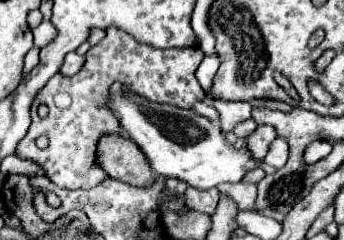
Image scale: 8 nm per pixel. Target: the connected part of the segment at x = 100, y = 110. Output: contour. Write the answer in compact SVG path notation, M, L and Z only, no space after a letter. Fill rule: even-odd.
M111 26L105 38L87 52L85 66L71 78L55 74L35 96L31 106L31 126L25 138L17 146L17 154L23 160L31 160L45 170L45 176L59 188L93 188L107 174L95 162L95 144L103 134L121 134L117 118L105 108L107 92L113 82L131 86L137 94L153 100L165 102L179 108L191 108L197 100L203 100L203 88L195 78L195 70L203 60L203 52L197 46L159 50L141 42L135 42L131 34ZM47 104L49 116L39 118L37 106ZM39 136L49 138L45 150L37 148L35 140Z

